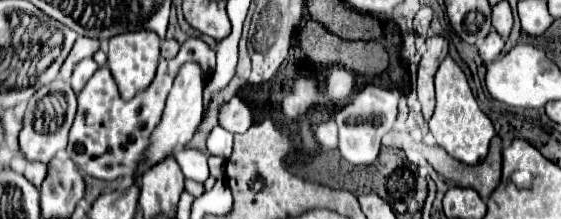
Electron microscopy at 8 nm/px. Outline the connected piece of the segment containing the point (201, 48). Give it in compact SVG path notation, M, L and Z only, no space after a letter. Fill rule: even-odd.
M188 38L180 46L180 52L176 58L160 60L158 72L150 82L150 88L144 88L142 92L138 92L138 96L130 100L122 100L108 66L98 68L98 72L88 80L88 84L78 94L78 112L70 128L70 142L66 148L84 174L102 178L102 180L134 176L138 164L144 160L144 152L150 144L150 136L162 120L166 96L184 62L198 62L204 70L204 76L212 76L216 68L216 52L204 40Z

